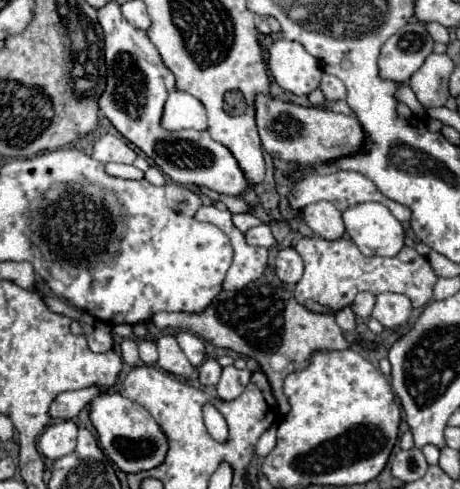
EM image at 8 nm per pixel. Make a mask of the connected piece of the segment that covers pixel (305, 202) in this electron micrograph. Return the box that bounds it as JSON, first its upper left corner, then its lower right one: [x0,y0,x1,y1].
[287,170,411,222]

